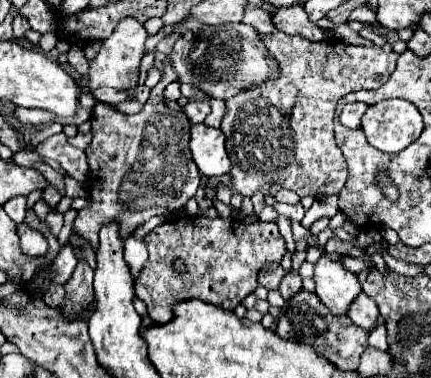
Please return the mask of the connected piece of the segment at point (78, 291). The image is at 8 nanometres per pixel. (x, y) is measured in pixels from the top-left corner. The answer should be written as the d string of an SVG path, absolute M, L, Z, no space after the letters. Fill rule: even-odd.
M85 259L73 271L73 277L65 283L65 301L61 303L63 313L81 313L93 299L93 269Z

